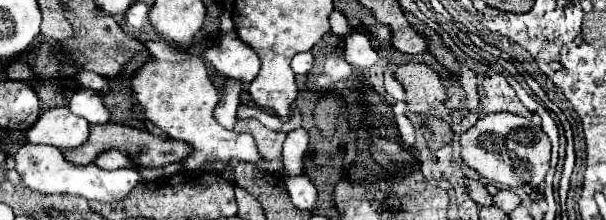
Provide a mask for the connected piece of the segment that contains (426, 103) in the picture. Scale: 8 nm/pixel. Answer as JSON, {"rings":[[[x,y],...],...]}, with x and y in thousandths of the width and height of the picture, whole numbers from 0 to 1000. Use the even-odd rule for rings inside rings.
{"rings":[[[665,291],[652,318],[652,345],[662,364],[672,418],[675,500],[685,518],[701,518],[711,491],[721,491],[734,464],[738,409],[728,345],[711,318],[705,291]]]}

